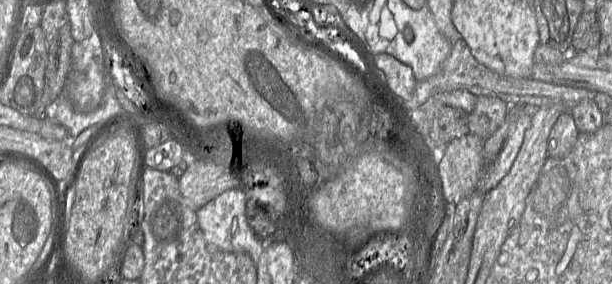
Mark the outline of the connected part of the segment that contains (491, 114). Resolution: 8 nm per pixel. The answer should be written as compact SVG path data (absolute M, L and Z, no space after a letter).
M478 96L474 110L468 115L469 133L486 139L505 121L509 106L495 96Z

